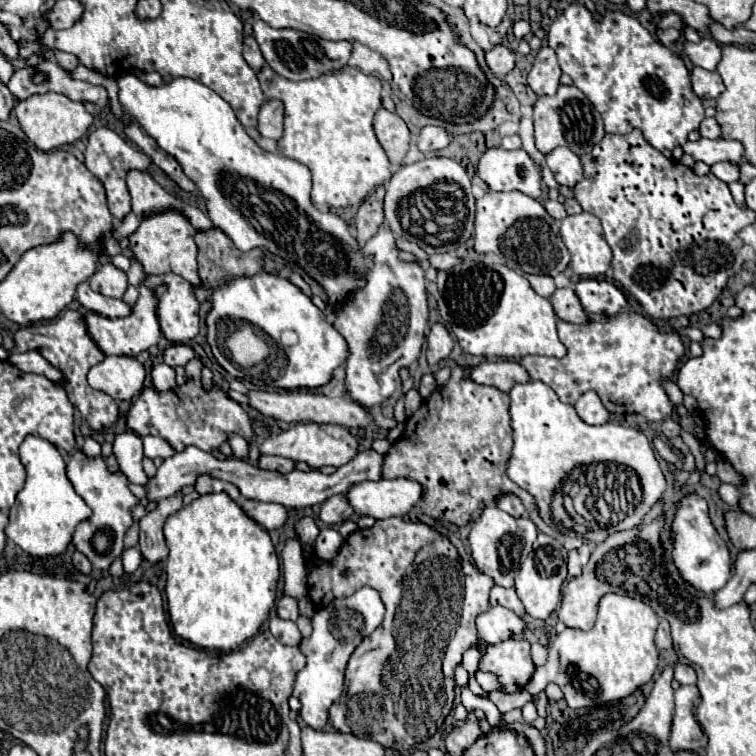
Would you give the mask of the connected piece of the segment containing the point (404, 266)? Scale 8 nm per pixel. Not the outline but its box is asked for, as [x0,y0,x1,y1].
[334,224,428,408]

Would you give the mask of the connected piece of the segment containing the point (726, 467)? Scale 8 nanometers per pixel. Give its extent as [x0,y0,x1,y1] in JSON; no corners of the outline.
[717,460,744,486]

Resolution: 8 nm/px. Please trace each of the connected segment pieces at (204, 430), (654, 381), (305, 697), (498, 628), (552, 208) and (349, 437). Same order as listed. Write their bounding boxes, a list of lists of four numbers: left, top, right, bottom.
[[128,358,252,450],[518,312,684,422],[294,588,384,730],[476,606,528,644],[544,200,566,220],[260,424,358,468]]

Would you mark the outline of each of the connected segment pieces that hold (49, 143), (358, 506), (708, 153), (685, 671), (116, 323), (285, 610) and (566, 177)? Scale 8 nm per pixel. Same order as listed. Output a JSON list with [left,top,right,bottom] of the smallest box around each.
[[14,92,92,150],[348,478,424,518],[682,138,744,166],[674,662,696,684],[86,282,162,356],[278,596,298,622],[546,148,582,186]]

